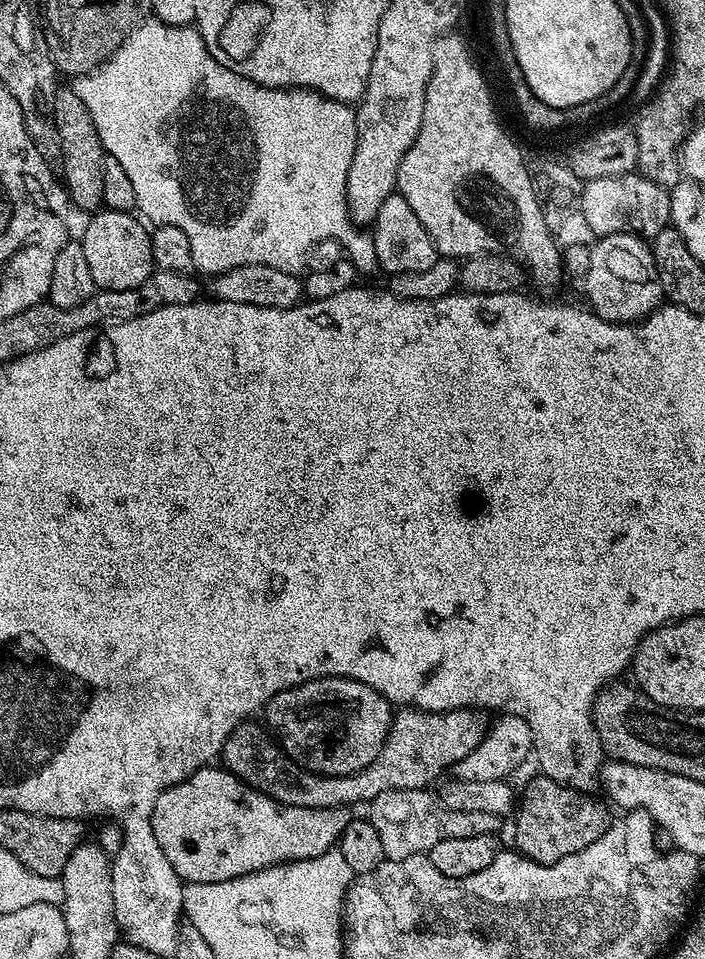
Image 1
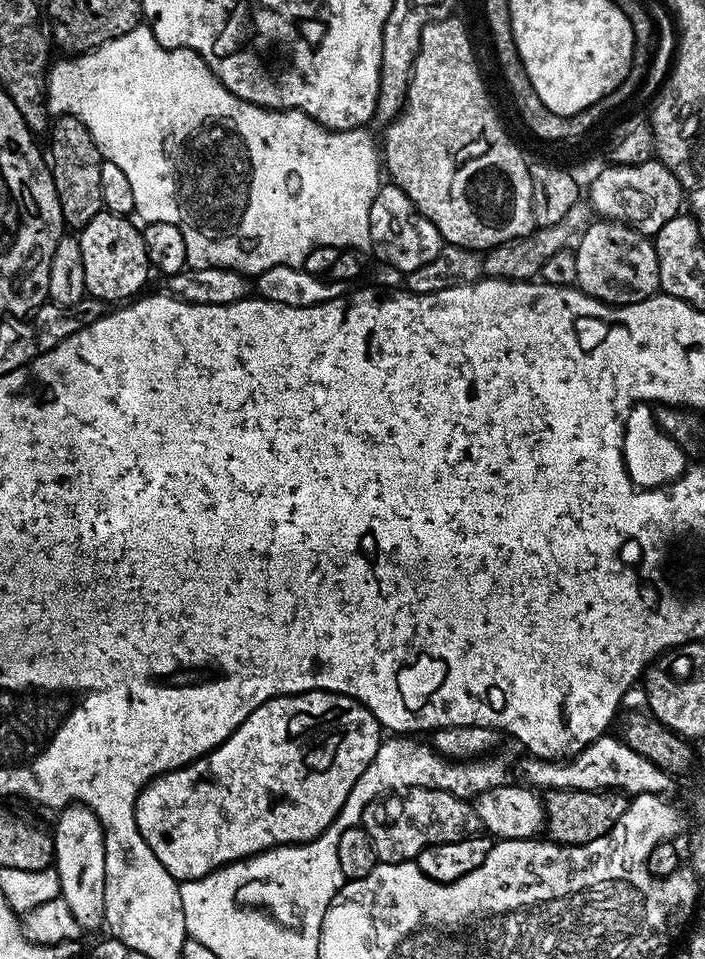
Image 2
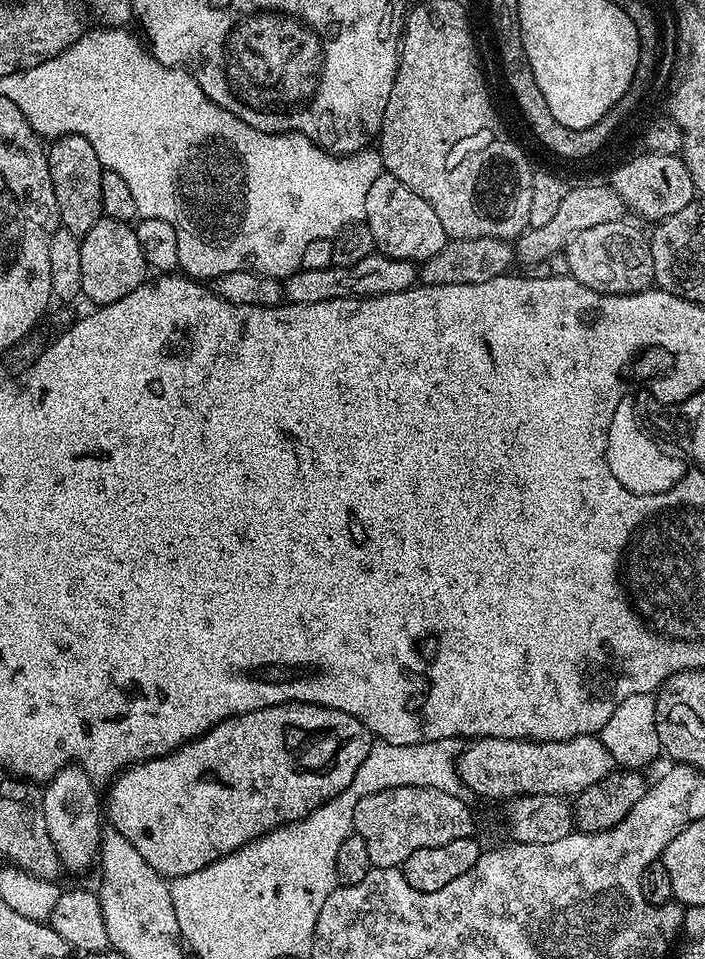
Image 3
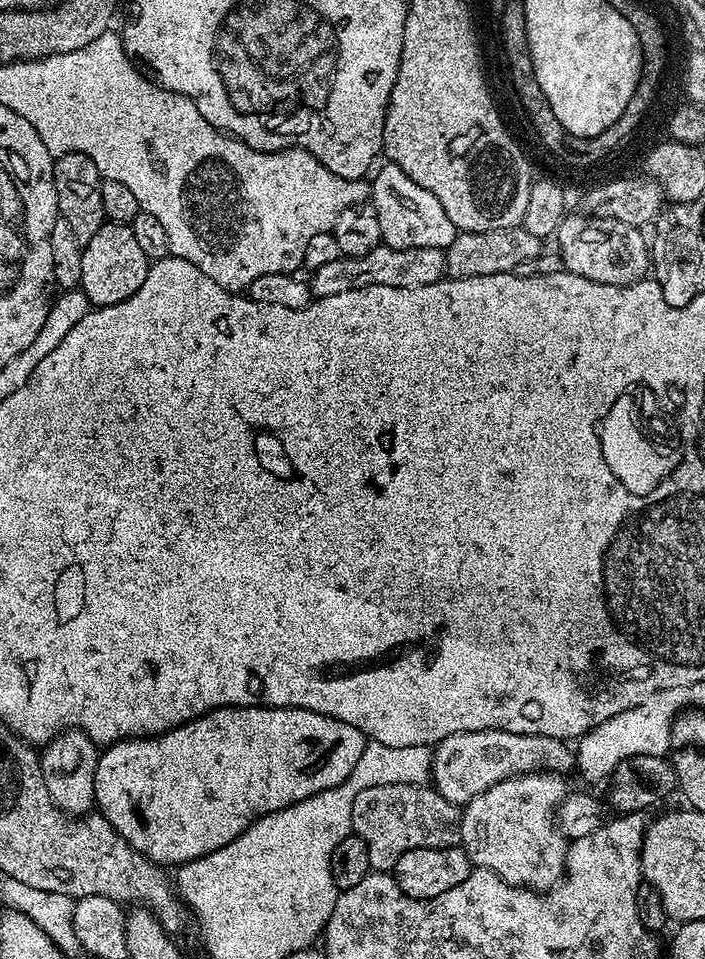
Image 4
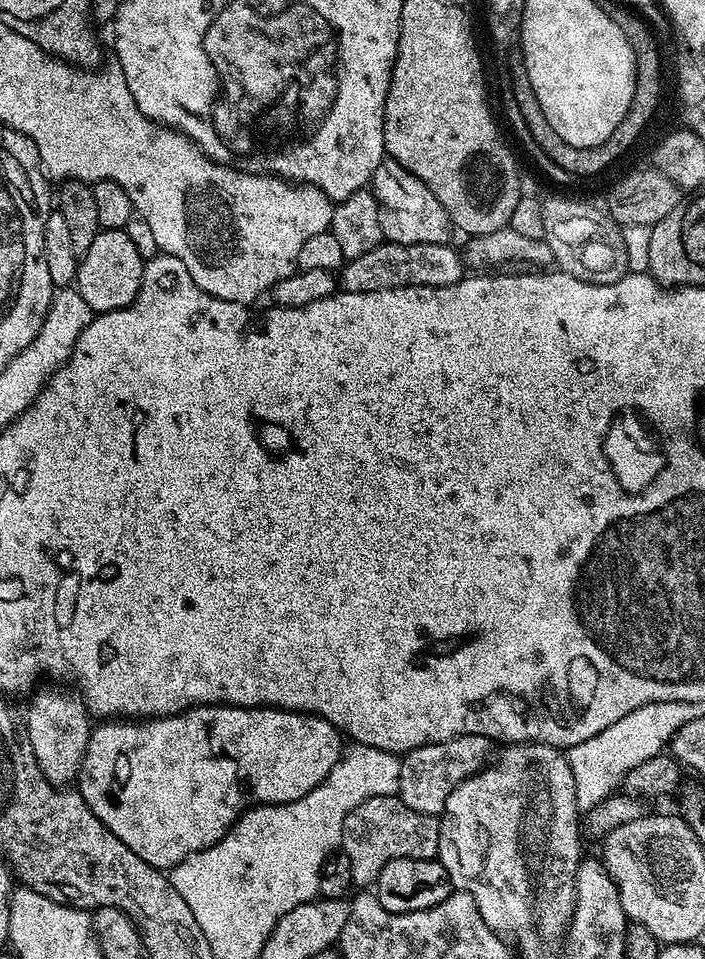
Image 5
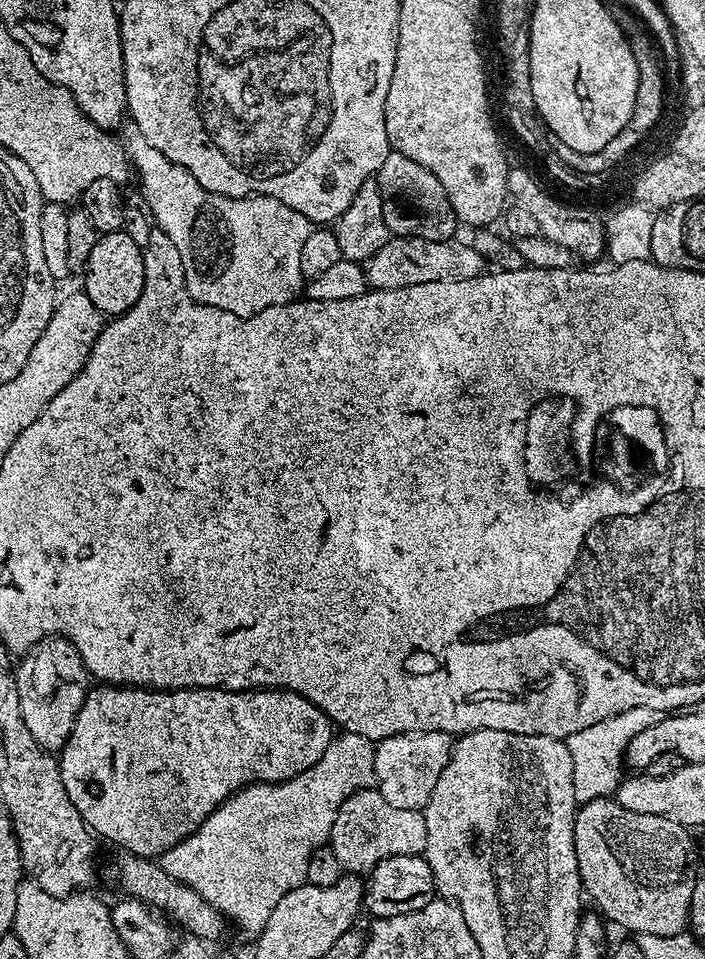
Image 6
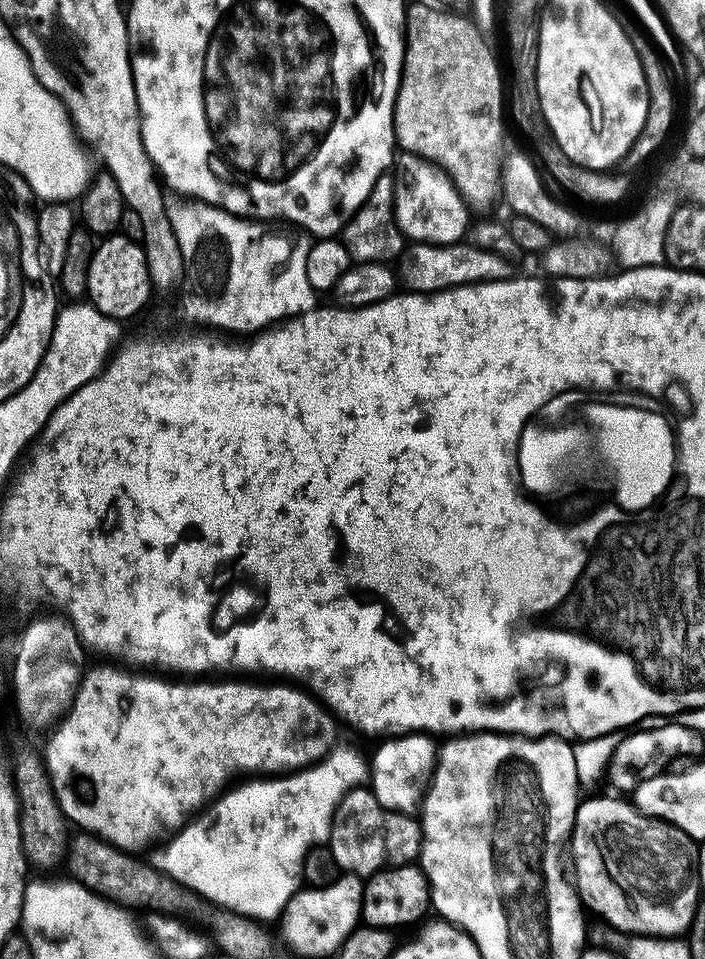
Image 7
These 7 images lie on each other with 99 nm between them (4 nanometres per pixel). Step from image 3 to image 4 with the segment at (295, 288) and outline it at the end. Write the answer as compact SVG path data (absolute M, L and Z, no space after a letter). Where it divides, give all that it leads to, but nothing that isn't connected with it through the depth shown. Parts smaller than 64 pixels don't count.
M383 246L370 250L365 256L341 254L327 266L318 266L310 277L311 295L319 298L330 294L346 294L346 290L362 290L366 286L430 286L445 279L443 248L419 248L418 250L394 250Z

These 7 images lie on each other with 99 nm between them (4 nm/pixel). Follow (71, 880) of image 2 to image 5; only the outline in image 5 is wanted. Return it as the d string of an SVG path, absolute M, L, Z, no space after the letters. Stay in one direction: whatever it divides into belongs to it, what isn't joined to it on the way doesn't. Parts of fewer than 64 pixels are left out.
M44 688L32 700L32 709L26 715L28 744L36 764L51 784L64 786L67 780L77 779L84 755L88 753L88 740L94 727L88 705L81 693L72 688Z

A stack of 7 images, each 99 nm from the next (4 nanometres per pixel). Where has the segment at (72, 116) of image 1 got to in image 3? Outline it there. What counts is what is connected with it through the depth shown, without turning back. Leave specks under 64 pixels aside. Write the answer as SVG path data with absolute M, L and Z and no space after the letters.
M78 134L57 136L47 145L50 182L54 186L54 198L58 206L60 223L78 237L85 236L104 216L102 210L102 174L105 169L94 154L94 146Z

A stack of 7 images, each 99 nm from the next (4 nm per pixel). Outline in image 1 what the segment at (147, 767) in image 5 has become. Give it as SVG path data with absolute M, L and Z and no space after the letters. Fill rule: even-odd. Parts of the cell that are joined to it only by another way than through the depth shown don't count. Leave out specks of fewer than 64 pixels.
M341 676L308 680L290 690L282 690L262 709L262 716L268 719L267 727L274 733L279 747L307 771L319 772L321 776L345 776L351 772L359 772L367 764L374 762L378 750L382 750L386 742L393 715L389 701L379 692L362 682ZM223 766L199 768L190 778L160 793L152 807L158 846L181 881L226 882L275 864L314 858L339 841L350 819L343 808L295 808L248 787Z

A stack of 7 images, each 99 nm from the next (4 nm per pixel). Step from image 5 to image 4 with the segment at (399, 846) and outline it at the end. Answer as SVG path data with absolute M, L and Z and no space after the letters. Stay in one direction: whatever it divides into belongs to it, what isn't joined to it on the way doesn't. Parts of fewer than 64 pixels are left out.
M370 786L354 798L352 832L366 846L373 872L391 873L398 858L419 848L446 848L458 840L458 808L428 786Z

